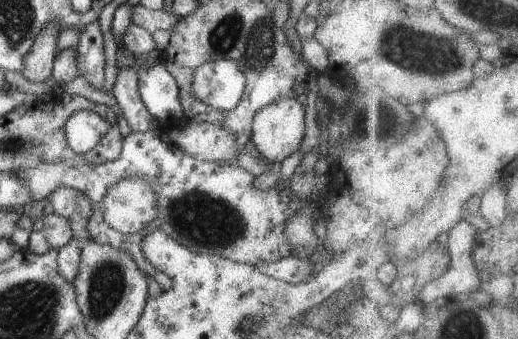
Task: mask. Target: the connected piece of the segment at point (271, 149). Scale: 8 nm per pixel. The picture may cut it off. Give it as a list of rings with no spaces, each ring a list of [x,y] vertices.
[[[295,98],[280,99],[260,109],[252,123],[251,141],[259,156],[268,164],[281,163],[287,156],[295,153],[305,135],[305,110]]]

